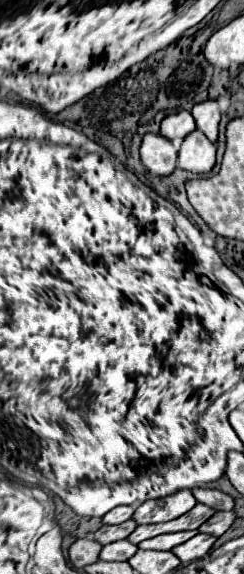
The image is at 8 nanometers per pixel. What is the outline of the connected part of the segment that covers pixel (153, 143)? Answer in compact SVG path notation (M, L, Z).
M145 134L141 144L141 162L147 170L169 176L177 168L177 154L179 148L171 144L171 140L163 138L161 134Z

